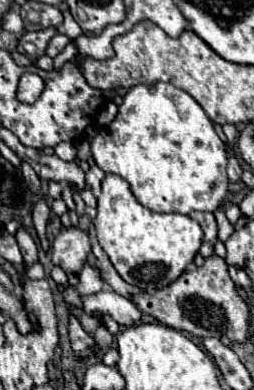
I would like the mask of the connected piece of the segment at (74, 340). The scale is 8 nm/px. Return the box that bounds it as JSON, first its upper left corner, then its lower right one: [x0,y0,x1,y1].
[69,316,93,358]

